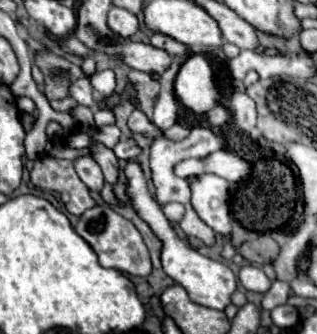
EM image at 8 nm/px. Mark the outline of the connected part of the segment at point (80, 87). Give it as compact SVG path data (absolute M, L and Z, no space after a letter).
M86 77L76 79L76 81L70 83L70 97L72 97L74 101L78 101L80 105L90 107L90 109L96 107L96 101L94 101L94 97L92 97L92 85L90 85L90 81L88 81Z

